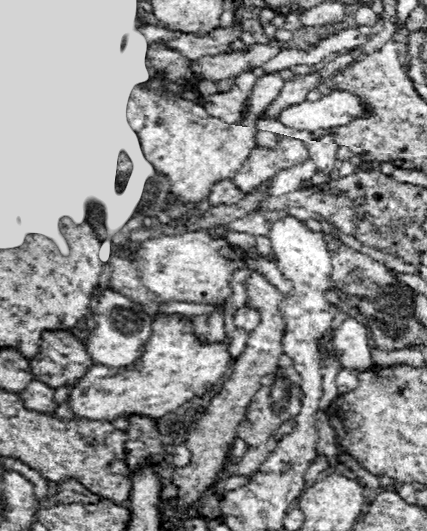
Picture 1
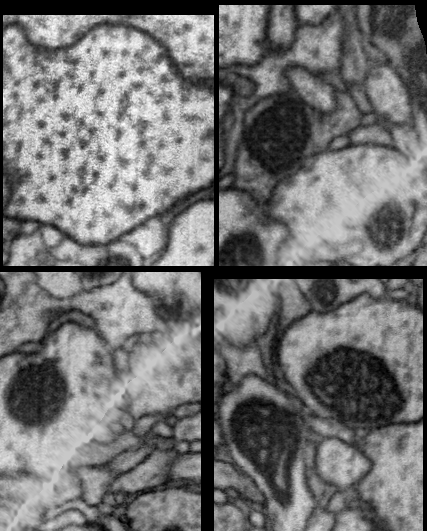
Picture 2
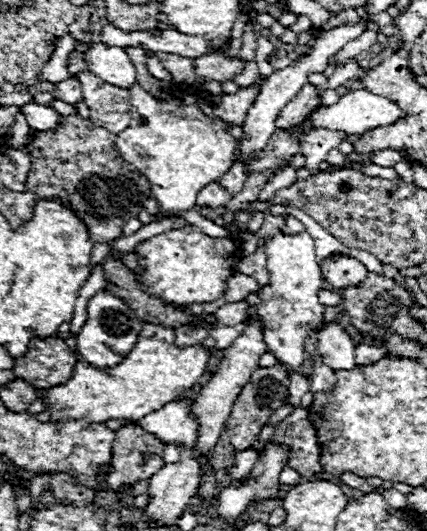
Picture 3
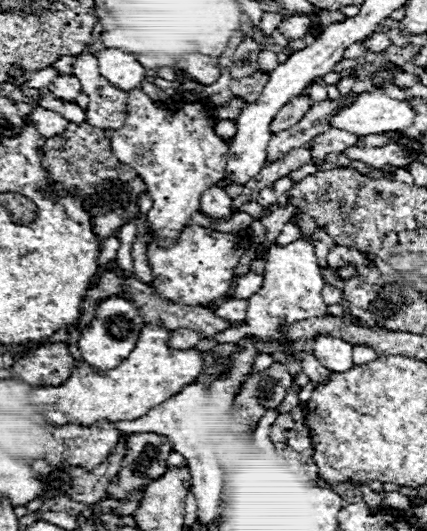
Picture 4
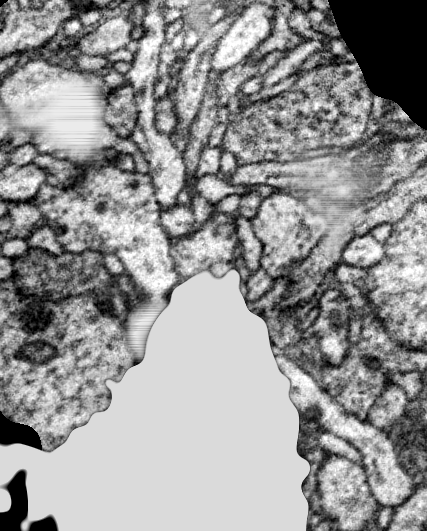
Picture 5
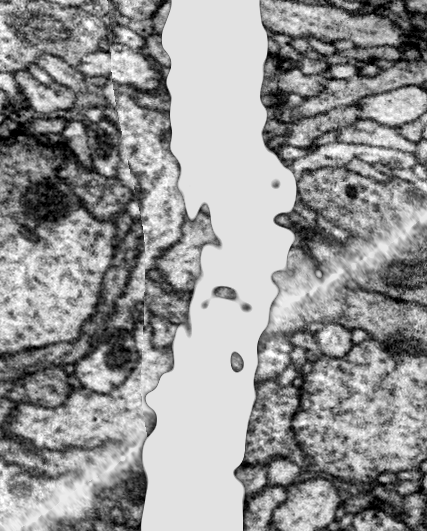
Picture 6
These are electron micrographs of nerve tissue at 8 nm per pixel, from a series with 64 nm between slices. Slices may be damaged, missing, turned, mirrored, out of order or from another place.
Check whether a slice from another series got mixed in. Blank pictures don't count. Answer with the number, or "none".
2

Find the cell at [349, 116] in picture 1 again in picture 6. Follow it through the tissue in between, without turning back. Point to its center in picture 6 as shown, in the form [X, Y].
[404, 106]

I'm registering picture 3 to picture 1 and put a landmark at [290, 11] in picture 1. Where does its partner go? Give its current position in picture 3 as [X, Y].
[305, 12]

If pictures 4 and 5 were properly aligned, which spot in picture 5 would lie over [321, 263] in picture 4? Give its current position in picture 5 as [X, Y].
[291, 191]

